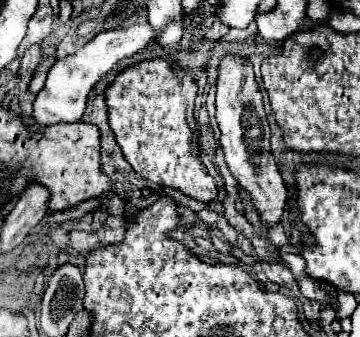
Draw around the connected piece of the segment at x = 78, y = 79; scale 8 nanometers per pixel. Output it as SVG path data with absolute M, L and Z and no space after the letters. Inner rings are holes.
M135 23L129 27L121 27L117 31L103 31L97 37L93 37L83 49L79 49L75 55L67 55L63 59L57 59L57 63L51 67L45 87L39 91L35 103L33 103L33 117L37 125L53 125L53 123L75 123L83 117L87 95L93 89L93 85L111 71L115 63L119 63L123 57L131 57L147 47L149 41L157 39L157 31L149 23Z

